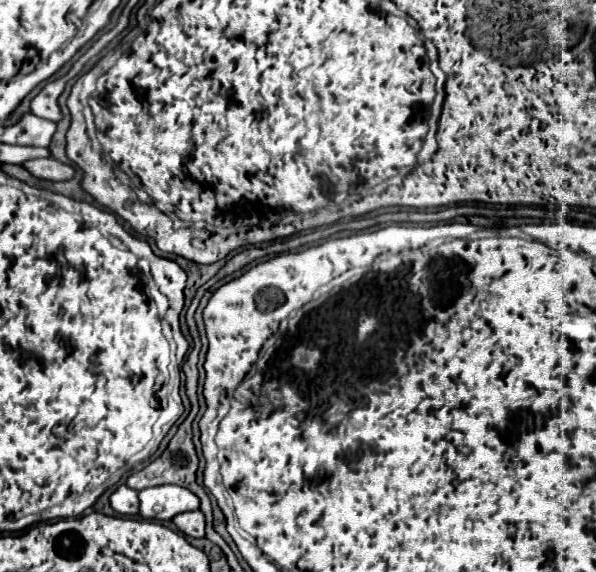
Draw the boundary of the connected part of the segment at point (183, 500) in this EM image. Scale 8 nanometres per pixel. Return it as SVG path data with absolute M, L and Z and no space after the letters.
M153 486L139 492L139 514L147 520L171 520L185 510L197 510L199 498L181 486Z

